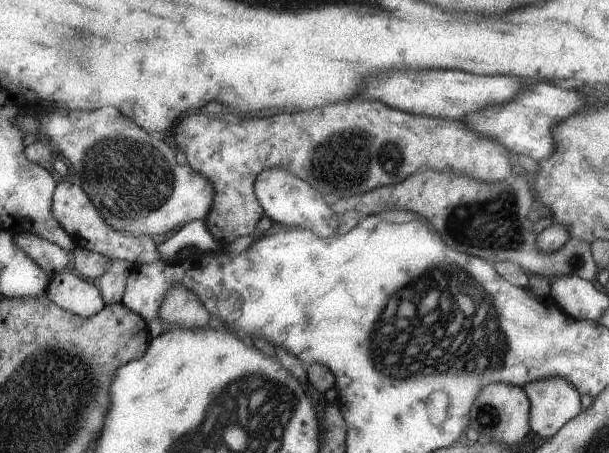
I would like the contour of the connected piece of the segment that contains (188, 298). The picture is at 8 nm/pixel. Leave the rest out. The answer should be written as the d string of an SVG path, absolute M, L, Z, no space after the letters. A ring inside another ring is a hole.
M181 283L171 285L171 289L165 293L164 300L161 301L158 318L161 321L173 323L174 326L183 329L205 329L209 314L205 311L205 306L199 297L189 291L187 286ZM203 325L203 327L201 327Z

